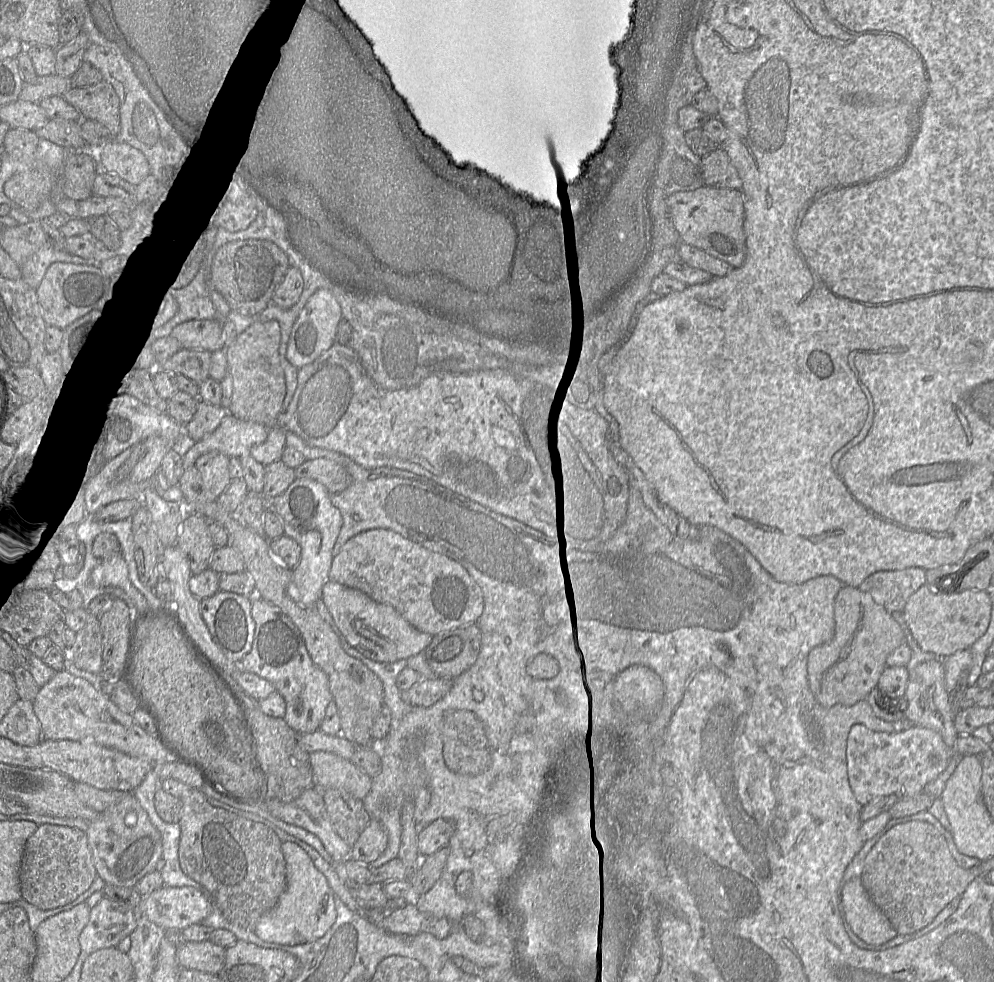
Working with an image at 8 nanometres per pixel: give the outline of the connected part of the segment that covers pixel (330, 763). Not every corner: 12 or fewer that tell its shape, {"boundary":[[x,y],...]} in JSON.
{"boundary":[[326,751],[310,754],[314,787],[363,800],[372,778]]}

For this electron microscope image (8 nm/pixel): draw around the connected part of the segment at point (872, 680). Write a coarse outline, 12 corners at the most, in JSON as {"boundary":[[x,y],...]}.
{"boundary":[[843,586],[835,633],[807,677],[824,707],[851,706],[905,643],[872,596]]}

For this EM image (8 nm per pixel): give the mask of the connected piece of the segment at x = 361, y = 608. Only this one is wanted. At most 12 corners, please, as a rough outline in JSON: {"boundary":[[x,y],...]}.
{"boundary":[[328,580],[322,600],[347,642],[380,663],[432,636],[391,605]]}

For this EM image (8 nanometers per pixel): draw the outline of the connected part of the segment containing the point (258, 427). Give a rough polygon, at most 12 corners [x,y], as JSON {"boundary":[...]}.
{"boundary":[[229,414],[183,456],[184,469],[211,451],[244,457],[263,443],[264,425]]}

